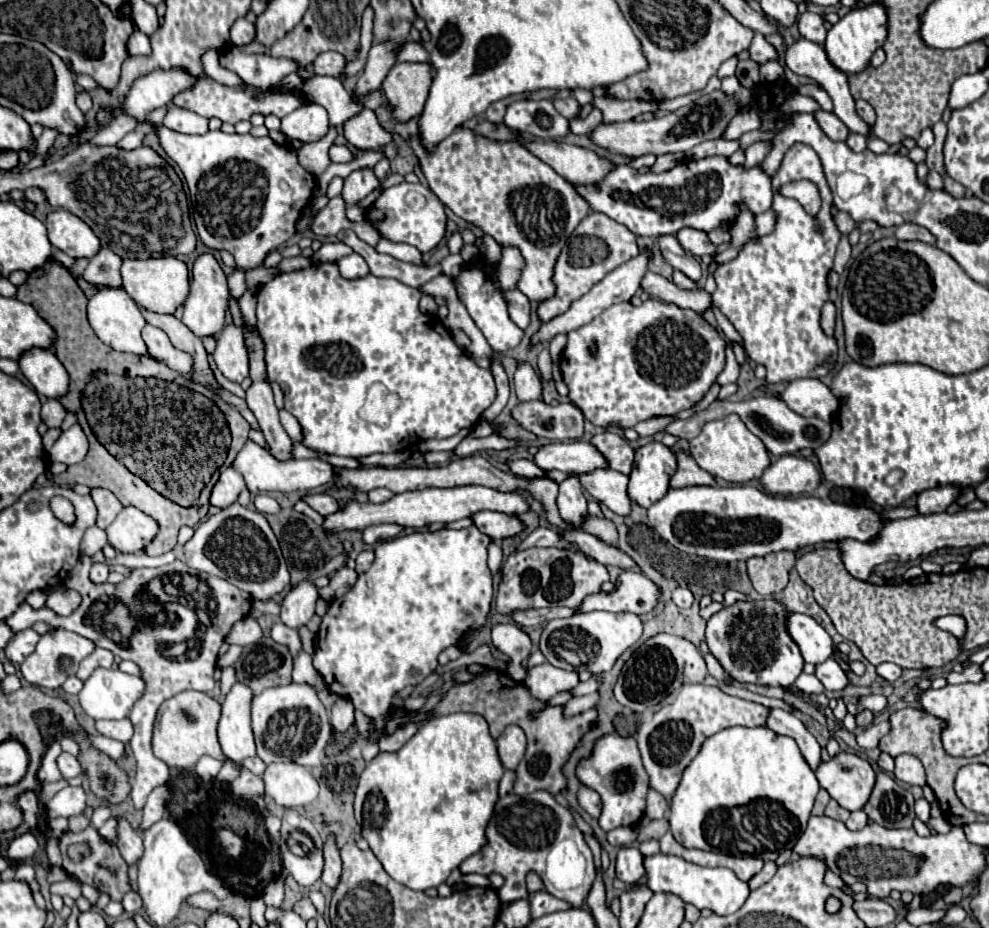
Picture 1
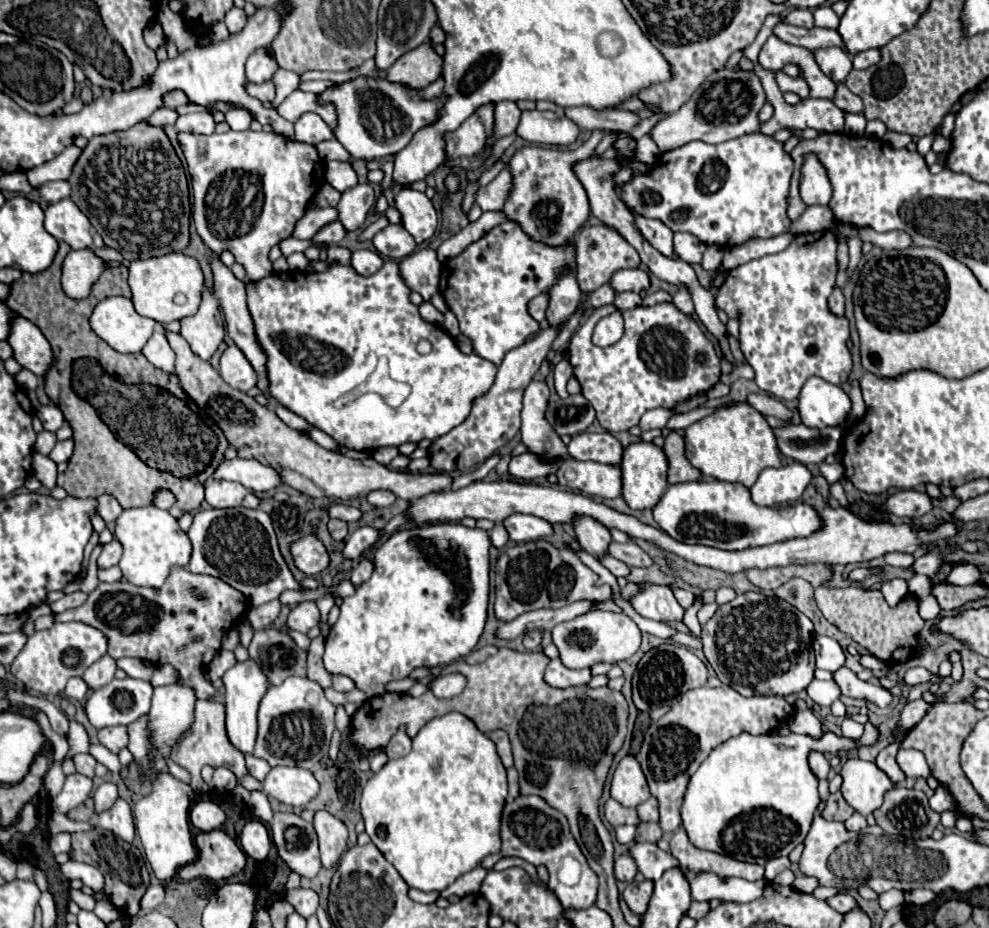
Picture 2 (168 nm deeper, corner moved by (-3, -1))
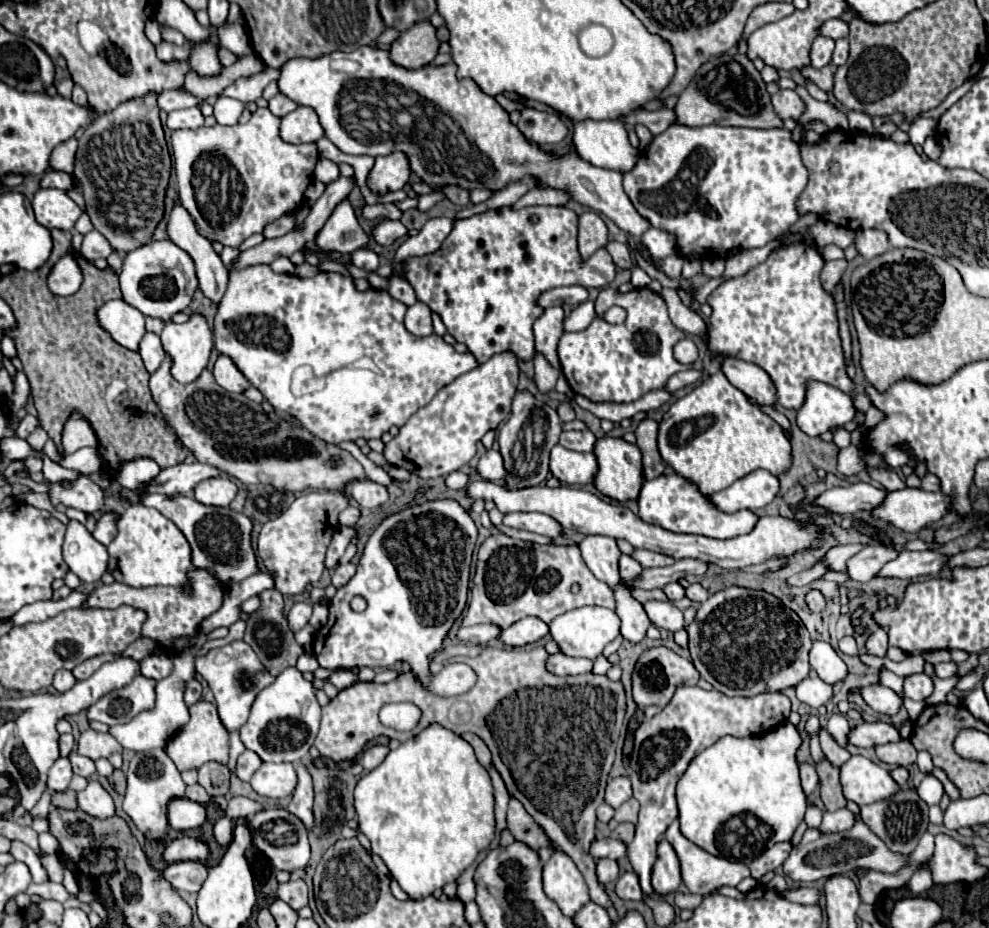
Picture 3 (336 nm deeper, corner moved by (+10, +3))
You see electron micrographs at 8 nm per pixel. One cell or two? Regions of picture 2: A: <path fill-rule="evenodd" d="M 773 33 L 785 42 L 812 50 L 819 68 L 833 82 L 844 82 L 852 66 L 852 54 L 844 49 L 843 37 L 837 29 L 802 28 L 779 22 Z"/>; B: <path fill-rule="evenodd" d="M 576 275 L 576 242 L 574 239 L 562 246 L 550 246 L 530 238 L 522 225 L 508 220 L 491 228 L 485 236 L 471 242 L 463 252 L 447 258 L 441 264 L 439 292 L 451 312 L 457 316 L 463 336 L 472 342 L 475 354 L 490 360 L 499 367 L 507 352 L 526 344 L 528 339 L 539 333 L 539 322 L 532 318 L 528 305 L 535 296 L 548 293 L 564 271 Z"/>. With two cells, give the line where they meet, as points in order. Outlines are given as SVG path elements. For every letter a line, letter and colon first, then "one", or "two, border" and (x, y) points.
A: two, border (843, 48), (831, 45), (818, 47), (813, 51)
B: one

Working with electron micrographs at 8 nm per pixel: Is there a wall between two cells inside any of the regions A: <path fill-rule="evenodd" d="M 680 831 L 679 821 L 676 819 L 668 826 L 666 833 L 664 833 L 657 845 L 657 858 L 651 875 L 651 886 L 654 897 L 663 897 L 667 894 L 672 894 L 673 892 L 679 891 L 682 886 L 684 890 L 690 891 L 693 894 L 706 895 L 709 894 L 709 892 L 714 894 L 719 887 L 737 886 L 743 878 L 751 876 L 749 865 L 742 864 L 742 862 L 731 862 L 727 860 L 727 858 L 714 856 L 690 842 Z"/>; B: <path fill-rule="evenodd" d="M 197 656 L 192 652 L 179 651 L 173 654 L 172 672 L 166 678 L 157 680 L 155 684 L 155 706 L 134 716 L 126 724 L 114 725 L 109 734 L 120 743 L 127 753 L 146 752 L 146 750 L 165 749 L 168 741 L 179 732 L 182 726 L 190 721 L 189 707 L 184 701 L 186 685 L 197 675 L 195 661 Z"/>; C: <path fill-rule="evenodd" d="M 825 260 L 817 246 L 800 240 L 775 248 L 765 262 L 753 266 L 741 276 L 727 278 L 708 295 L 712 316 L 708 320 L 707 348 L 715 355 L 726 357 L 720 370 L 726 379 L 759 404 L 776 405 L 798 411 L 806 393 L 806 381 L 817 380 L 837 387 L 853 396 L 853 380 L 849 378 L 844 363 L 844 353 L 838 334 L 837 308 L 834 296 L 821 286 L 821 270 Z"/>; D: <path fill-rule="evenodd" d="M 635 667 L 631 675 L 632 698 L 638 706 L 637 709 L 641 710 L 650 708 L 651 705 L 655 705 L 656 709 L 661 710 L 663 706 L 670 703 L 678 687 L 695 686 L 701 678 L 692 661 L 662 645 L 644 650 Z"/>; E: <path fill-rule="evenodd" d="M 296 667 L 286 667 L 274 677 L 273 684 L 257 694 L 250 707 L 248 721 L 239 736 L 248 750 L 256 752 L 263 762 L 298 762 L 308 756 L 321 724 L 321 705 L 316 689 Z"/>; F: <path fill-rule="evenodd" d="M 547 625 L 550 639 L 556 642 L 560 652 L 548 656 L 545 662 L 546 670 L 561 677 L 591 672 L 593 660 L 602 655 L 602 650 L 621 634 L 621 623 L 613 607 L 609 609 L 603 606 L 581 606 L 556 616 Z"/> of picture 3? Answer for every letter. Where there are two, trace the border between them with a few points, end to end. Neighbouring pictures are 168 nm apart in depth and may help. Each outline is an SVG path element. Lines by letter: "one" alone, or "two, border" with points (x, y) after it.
A: two, border (662, 838), (667, 841), (677, 856), (683, 885)
B: one
C: two, border (726, 358), (730, 356), (755, 363), (771, 380), (775, 391), (776, 403)
D: one
E: one
F: two, border (560, 652), (571, 656), (588, 657), (592, 661)

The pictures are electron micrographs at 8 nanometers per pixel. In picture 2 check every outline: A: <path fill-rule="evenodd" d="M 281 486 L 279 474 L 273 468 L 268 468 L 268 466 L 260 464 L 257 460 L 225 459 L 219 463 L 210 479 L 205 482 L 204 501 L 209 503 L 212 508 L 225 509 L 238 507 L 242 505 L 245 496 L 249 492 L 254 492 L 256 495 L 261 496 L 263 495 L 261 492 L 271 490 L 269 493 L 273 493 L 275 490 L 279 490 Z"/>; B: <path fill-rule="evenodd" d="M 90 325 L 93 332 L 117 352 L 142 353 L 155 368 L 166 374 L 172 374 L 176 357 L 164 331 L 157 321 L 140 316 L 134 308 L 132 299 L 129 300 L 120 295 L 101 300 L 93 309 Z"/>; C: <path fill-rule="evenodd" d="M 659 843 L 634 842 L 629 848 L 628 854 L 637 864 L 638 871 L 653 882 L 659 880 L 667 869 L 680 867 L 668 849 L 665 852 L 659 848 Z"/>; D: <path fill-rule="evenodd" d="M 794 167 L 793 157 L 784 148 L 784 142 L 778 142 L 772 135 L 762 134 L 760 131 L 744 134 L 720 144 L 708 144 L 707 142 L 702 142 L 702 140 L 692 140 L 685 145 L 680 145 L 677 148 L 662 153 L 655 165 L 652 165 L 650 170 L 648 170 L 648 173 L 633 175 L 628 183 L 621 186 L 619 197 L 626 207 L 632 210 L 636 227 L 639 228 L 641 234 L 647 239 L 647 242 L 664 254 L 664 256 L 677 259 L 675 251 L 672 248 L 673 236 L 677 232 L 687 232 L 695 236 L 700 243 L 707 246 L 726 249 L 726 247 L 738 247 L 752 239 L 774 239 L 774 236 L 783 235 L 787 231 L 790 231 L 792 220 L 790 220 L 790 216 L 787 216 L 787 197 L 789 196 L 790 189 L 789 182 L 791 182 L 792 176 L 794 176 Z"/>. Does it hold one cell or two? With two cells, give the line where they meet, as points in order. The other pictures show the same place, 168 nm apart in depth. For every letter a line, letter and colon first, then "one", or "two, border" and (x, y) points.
A: two, border (210, 479), (222, 478), (235, 481), (250, 491)
B: two, border (159, 327), (152, 332), (142, 347), (142, 352)
C: one
D: two, border (632, 211), (634, 210), (650, 218), (660, 219), (673, 233)

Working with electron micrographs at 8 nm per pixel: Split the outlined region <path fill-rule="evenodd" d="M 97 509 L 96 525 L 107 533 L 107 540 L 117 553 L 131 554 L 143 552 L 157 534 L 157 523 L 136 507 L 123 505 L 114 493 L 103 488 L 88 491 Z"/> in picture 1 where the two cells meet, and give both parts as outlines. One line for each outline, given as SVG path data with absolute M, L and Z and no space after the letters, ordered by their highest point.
M92 488L88 493L92 496L97 509L96 525L106 530L122 511L124 505L108 489Z
M124 505L114 522L105 530L107 540L117 553L143 552L157 534L157 523L136 507Z

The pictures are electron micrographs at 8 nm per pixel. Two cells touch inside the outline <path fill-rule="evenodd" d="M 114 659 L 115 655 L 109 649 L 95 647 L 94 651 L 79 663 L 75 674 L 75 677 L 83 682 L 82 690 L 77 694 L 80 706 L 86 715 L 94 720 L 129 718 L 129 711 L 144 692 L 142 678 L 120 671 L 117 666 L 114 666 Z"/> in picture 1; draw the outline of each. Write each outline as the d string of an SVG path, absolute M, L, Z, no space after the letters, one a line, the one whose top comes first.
M95 647L94 651L79 663L75 677L84 682L97 668L114 667L114 659L115 655L109 649Z
M117 666L111 668L97 668L83 682L82 690L77 694L86 715L94 720L119 720L129 718L129 711L137 699L144 692L144 681L142 678L129 673L123 673Z

